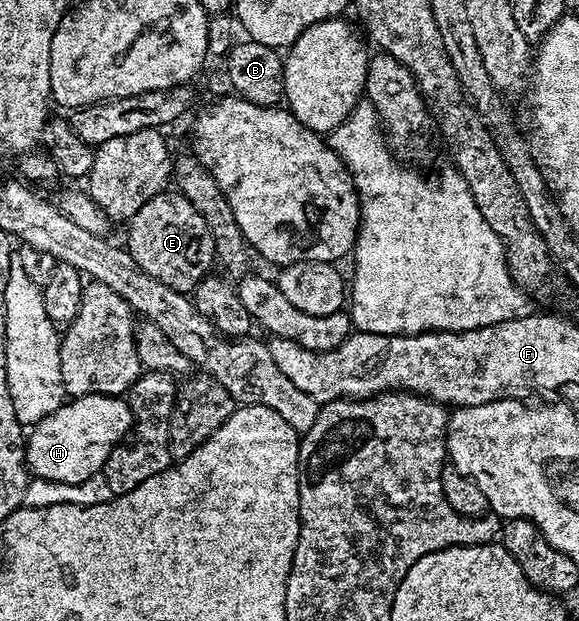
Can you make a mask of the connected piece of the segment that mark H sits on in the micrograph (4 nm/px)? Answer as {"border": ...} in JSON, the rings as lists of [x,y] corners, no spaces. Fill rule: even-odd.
{"border":[[[84,394],[82,398],[73,398],[61,403],[59,409],[39,420],[27,434],[25,464],[34,478],[51,480],[59,484],[80,484],[82,480],[91,480],[91,476],[102,473],[107,456],[119,443],[126,441],[133,425],[133,413],[129,410],[124,397],[112,394]]]}

